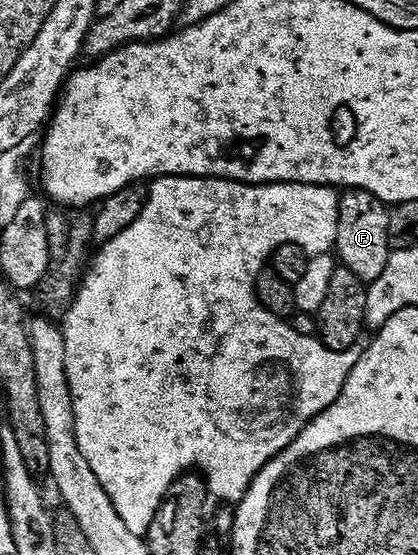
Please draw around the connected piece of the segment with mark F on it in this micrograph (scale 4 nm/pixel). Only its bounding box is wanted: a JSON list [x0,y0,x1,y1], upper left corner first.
[334,189,393,284]

